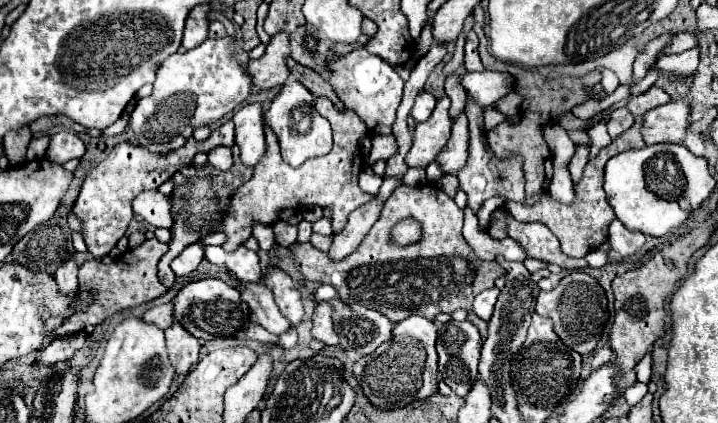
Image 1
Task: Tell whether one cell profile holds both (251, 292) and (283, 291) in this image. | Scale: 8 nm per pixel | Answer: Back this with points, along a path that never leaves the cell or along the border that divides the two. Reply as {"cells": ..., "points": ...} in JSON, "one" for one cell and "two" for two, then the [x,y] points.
{"cells":"two","points":[[263,284],[267,285],[269,290],[272,290],[274,301],[280,308],[281,314],[284,314],[284,317],[289,322],[292,322],[293,326]]}

